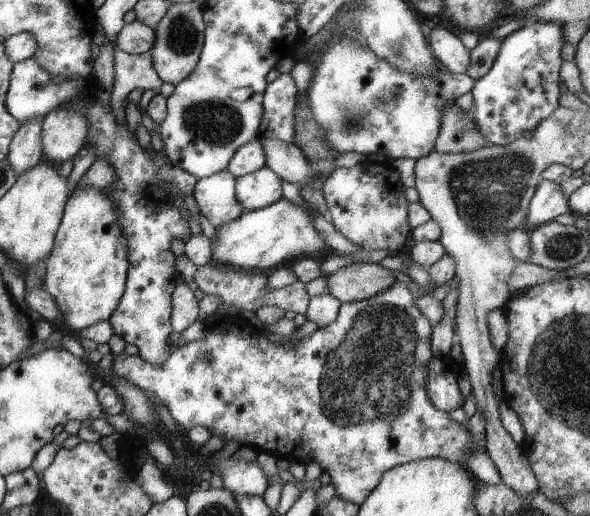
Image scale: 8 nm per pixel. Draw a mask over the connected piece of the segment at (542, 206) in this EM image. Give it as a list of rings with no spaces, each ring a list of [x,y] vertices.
[[[541,180],[529,200],[525,214],[525,228],[532,229],[539,224],[555,221],[557,217],[569,212],[561,186],[551,180]]]

